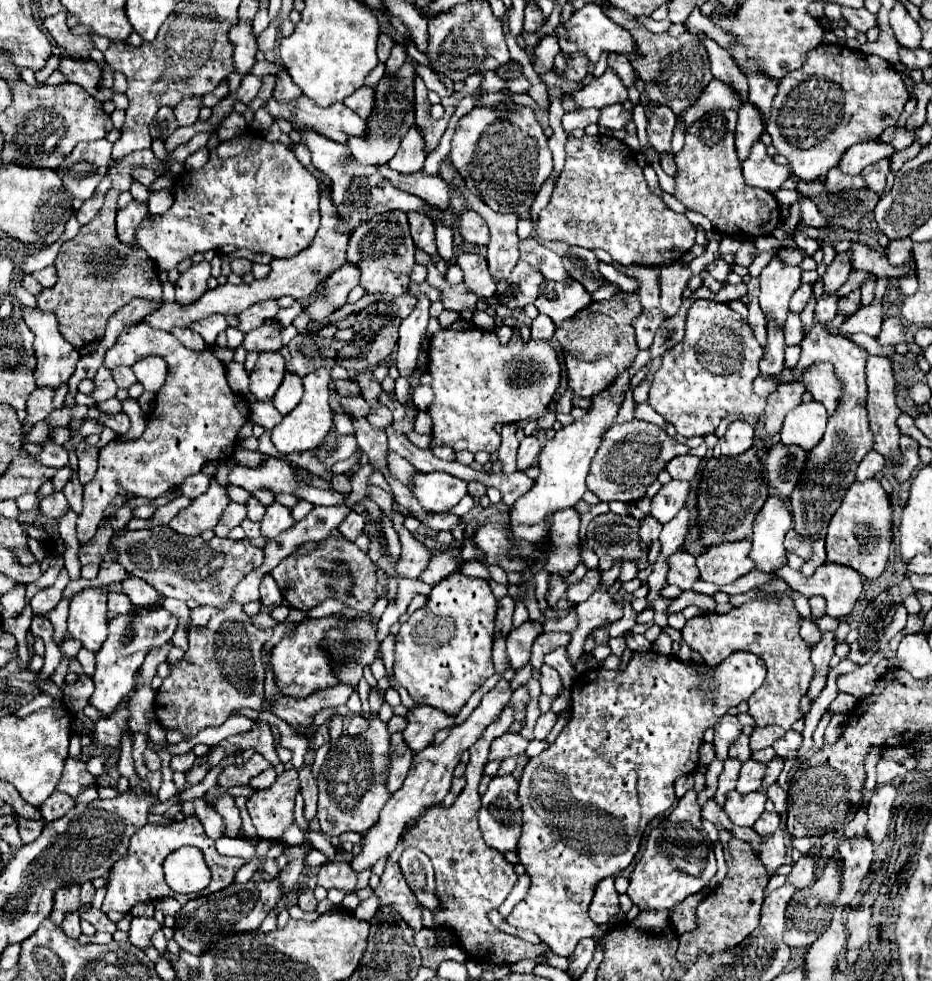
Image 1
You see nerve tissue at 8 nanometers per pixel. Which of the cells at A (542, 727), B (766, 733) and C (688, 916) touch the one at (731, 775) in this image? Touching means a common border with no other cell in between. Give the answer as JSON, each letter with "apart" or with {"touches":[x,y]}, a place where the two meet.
{"A":"apart","B":"apart","C":"apart"}

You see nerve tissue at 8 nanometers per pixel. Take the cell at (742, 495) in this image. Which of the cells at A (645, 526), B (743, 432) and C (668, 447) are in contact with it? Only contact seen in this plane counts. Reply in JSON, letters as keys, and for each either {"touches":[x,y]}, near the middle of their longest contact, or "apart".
{"A":"apart","B":{"touches":[737,455]},"C":"apart"}

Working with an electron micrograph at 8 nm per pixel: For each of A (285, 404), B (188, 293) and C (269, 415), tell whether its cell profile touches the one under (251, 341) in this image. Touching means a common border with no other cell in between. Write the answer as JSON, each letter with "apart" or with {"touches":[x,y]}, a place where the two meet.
{"A":"apart","B":"apart","C":"apart"}

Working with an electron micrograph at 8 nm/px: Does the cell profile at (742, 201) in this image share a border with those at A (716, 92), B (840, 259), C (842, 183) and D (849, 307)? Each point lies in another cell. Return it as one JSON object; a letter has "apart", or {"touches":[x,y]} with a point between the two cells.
{"A":{"touches":[709,111]},"B":"apart","C":"apart","D":"apart"}

